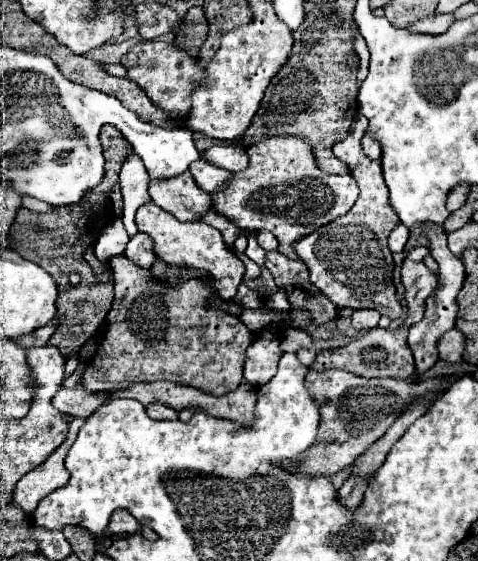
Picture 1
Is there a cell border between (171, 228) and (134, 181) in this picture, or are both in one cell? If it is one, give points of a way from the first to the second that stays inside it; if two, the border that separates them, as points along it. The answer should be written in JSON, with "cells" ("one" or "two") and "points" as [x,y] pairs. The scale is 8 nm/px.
{"cells":"two","points":[[139,232],[138,226],[135,223],[136,211],[142,205],[145,205],[146,203],[148,203],[148,201],[151,200]]}

